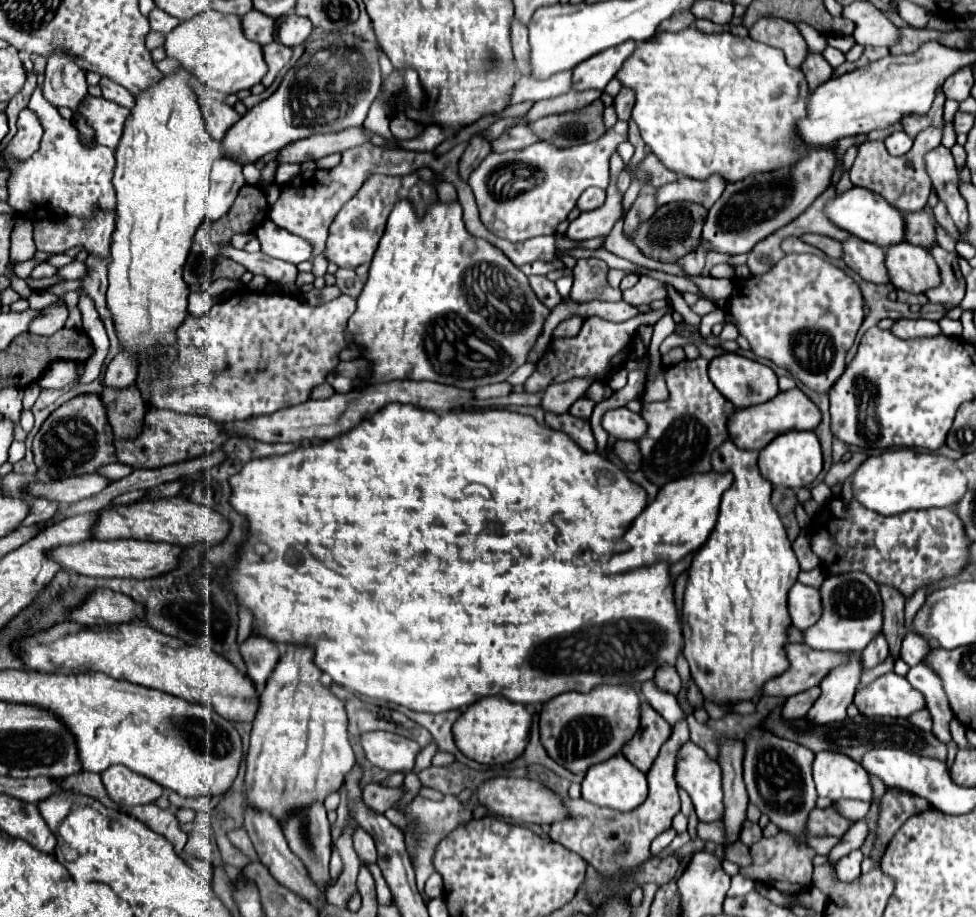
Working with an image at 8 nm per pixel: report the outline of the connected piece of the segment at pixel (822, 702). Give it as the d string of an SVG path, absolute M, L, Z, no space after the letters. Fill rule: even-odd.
M847 652L847 662L839 664L837 670L831 670L825 680L821 682L821 696L807 712L809 720L815 722L839 722L847 718L847 706L853 702L853 696L857 692L861 674L863 674L863 662L861 652Z

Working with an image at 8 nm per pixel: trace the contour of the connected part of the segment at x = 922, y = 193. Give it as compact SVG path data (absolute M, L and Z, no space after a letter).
M927 128L916 136L911 152L907 152L905 156L899 156L899 158L891 156L885 150L883 140L869 140L869 142L861 144L857 148L855 164L849 172L853 186L863 186L863 188L869 188L871 192L881 194L891 206L895 206L901 212L921 210L929 198L929 192L931 192L931 180L923 166L923 154L940 145L941 136L943 136L943 132L939 128Z

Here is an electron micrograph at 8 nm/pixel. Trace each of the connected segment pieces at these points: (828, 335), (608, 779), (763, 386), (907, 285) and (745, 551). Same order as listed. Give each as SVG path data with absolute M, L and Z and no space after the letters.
M787 254L775 266L771 266L771 270L767 270L765 274L753 274L749 278L733 278L733 284L735 284L735 290L729 296L729 300L727 300L727 312L733 316L739 334L747 338L753 354L759 356L759 358L767 358L773 364L789 370L791 376L799 378L805 386L809 386L809 388L813 388L817 392L827 392L835 384L835 380L843 374L843 370L845 370L845 354L853 346L853 340L857 336L857 330L859 330L859 326L863 322L863 306L865 306L865 300L863 300L863 294L861 294L861 286L845 270L833 266L831 262L827 262L827 260L823 260L823 258L815 256L815 254Z
M617 754L615 758L595 764L595 766L591 766L591 770L587 770L585 780L581 782L581 798L595 806L611 808L617 812L629 812L645 802L647 780L641 770L637 770L631 762L627 762L627 758L623 758L623 754Z
M723 352L721 356L713 358L709 362L709 378L711 382L719 388L719 392L735 406L735 408L749 408L749 406L757 406L763 402L769 402L771 398L775 398L779 394L779 386L777 386L777 374L755 360L749 360L745 356L733 354L733 352Z
M905 240L885 248L885 266L895 288L919 294L939 284L939 268L931 254Z
M725 440L713 454L711 466L713 472L731 472L733 486L723 494L721 510L717 524L709 540L693 556L693 562L687 570L685 586L685 604L683 604L683 636L685 636L685 658L691 666L691 676L703 692L719 702L731 700L751 700L757 696L757 690L769 680L783 674L789 666L783 646L787 644L787 626L791 624L787 612L787 592L795 584L799 574L799 562L791 550L791 542L785 534L785 526L773 510L771 490L773 484L763 480L759 474L759 452L743 450Z

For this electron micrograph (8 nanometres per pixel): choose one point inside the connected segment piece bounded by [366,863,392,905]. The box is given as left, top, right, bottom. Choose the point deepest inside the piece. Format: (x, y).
(383, 893)

